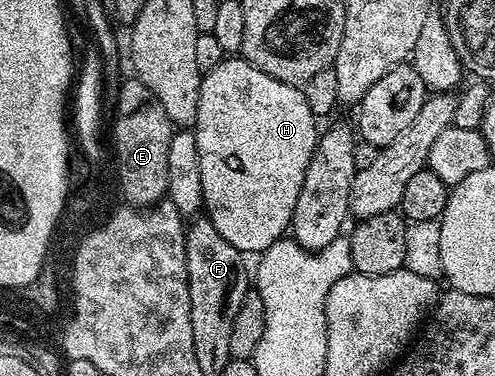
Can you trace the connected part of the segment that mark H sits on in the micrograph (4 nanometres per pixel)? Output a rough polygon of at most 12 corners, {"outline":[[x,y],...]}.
{"outline":[[229,56],[201,76],[204,209],[259,255],[316,150],[303,88]]}

